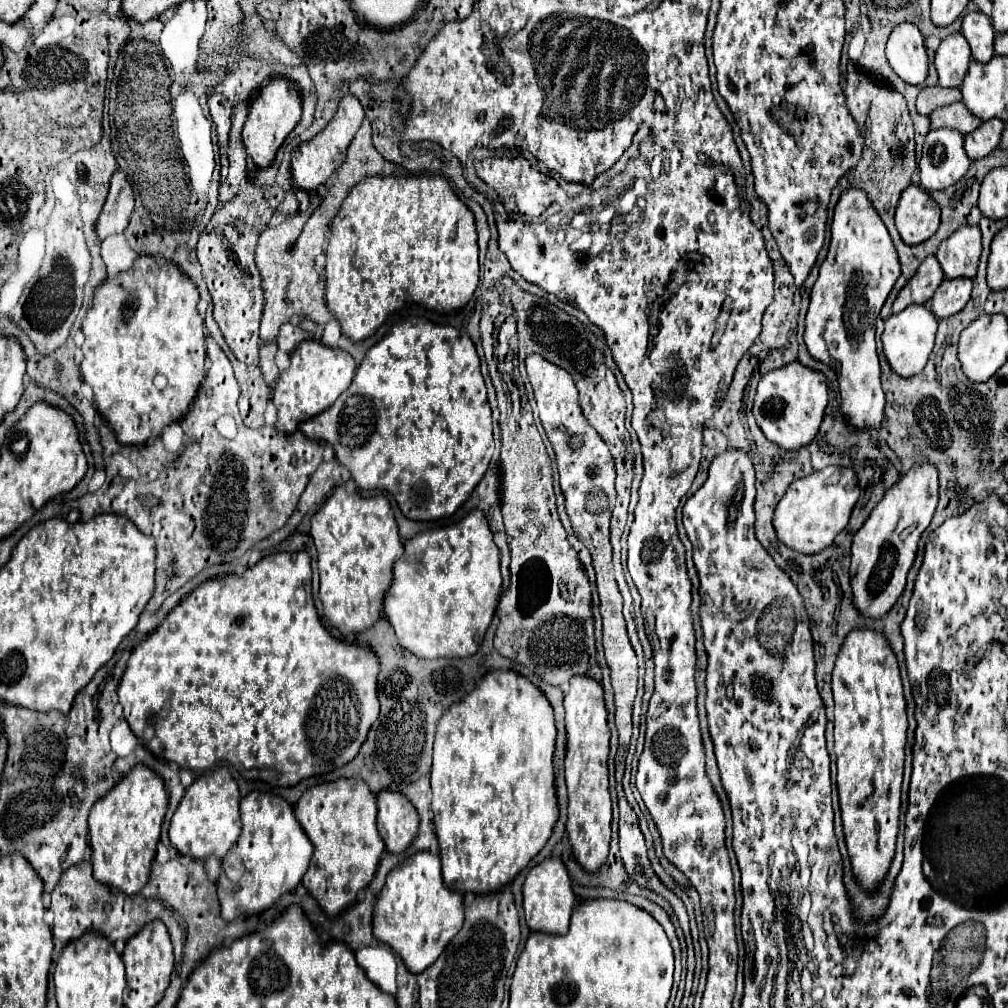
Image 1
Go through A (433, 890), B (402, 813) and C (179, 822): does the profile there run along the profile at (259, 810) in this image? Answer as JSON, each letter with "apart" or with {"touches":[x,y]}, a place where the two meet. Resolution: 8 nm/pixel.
{"A":"apart","B":"apart","C":{"touches":[241,828]}}

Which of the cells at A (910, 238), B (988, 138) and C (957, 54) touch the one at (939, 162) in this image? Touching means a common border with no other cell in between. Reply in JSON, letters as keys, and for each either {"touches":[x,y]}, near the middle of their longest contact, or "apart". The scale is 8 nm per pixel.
{"A":{"touches":[922,188]},"B":{"touches":[965,151]},"C":"apart"}

